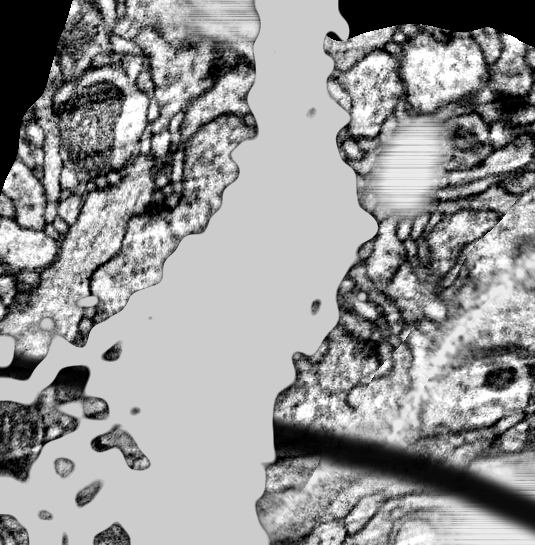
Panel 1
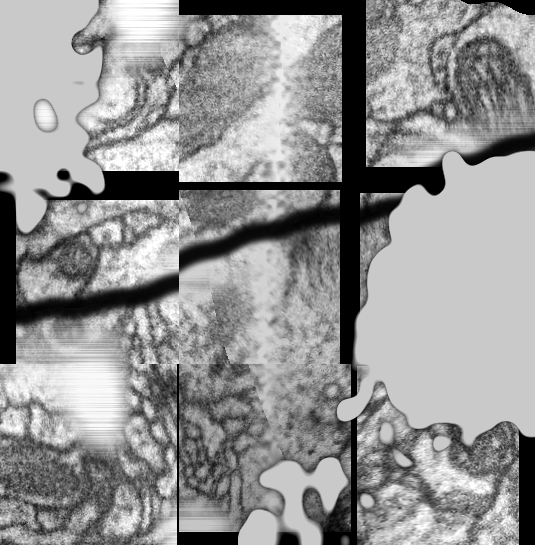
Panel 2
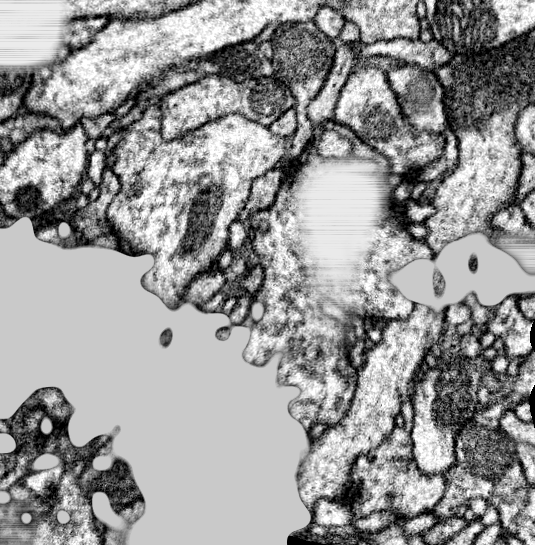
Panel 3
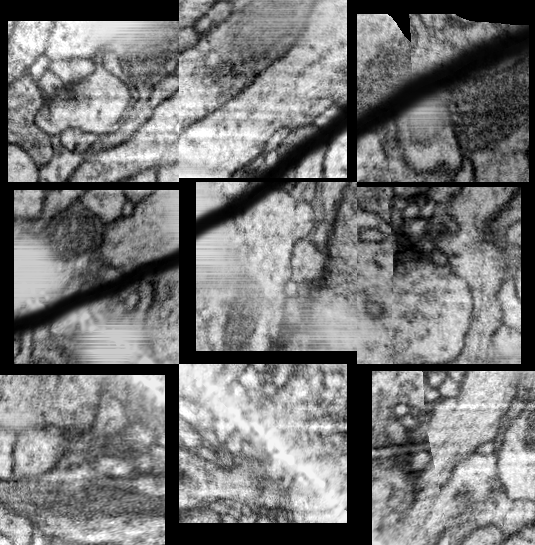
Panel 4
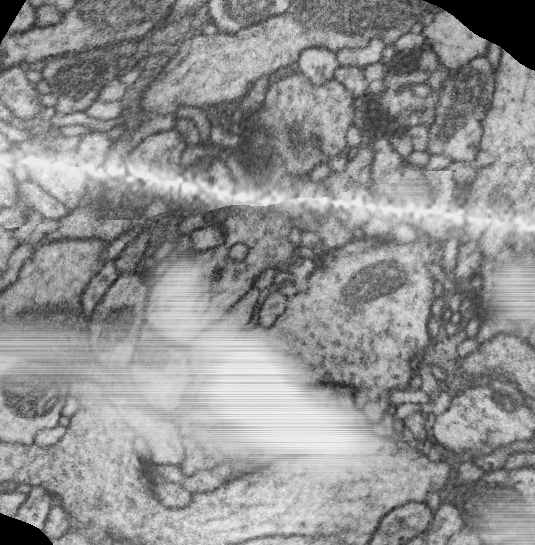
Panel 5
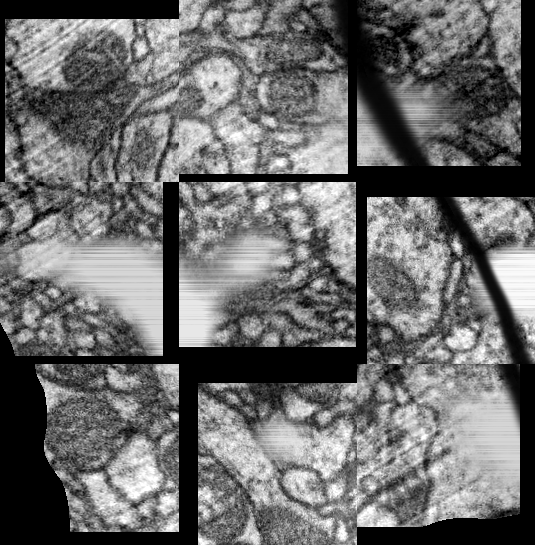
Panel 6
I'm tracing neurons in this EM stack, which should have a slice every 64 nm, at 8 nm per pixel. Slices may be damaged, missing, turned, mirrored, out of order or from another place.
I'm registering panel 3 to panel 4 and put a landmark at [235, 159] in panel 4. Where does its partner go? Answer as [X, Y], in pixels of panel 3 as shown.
[225, 38]

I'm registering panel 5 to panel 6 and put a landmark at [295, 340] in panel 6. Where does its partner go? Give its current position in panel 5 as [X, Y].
[294, 177]

